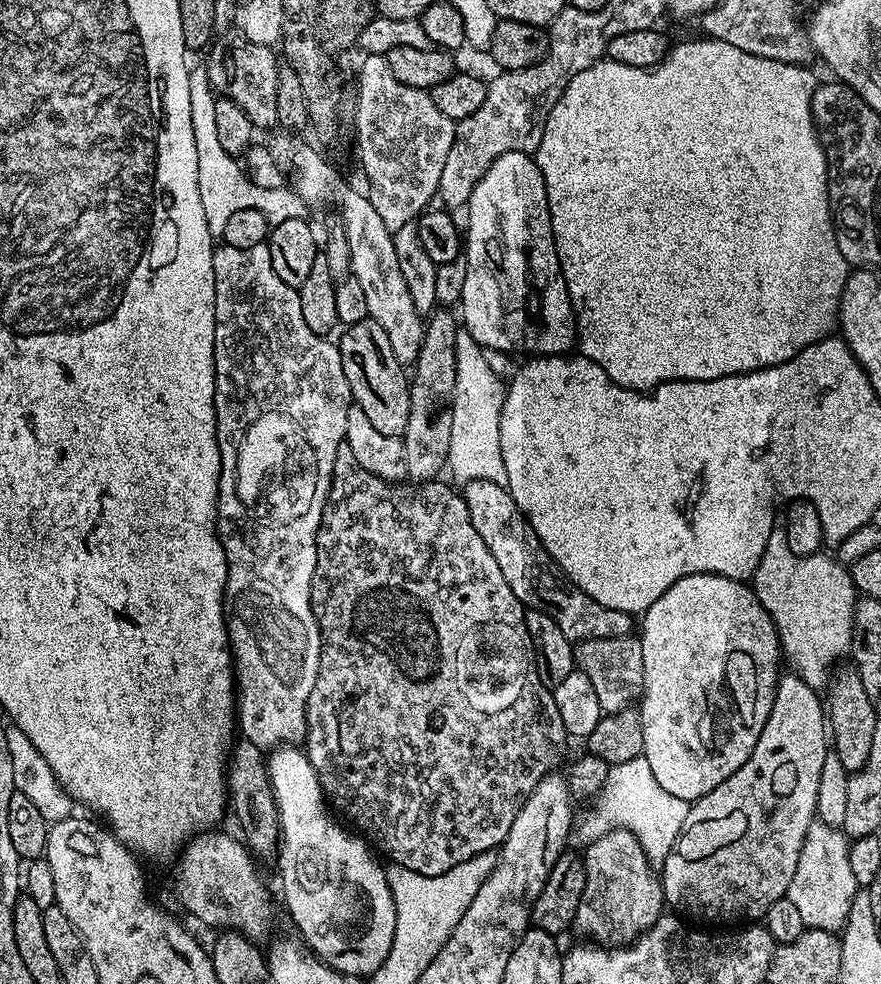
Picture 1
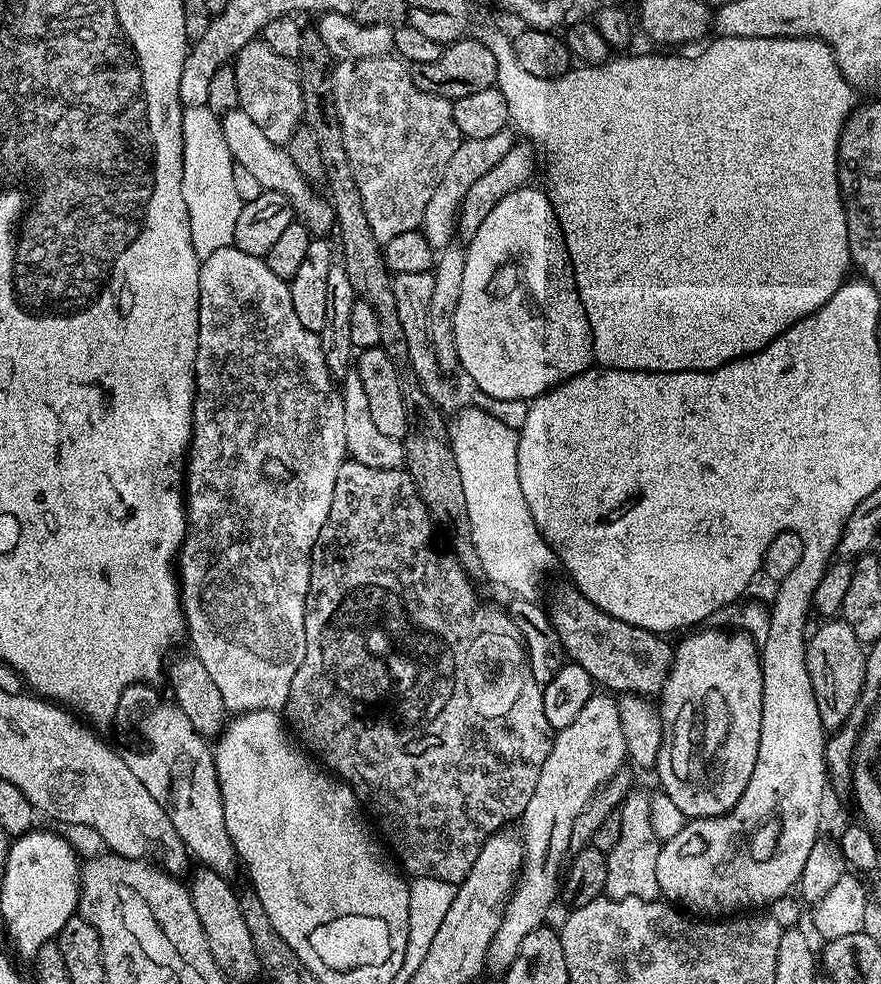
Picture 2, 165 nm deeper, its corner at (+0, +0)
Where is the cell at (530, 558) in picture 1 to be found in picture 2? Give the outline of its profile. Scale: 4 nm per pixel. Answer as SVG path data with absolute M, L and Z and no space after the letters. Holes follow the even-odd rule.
M567 586L568 588L560 589L552 598L551 606L548 606L549 616L552 620L552 625L555 628L555 632L558 634L559 640L562 642L565 655L571 663L582 666L588 674L590 674L592 680L600 687L600 685L606 687L603 689L618 693L618 694L634 694L644 695L647 697L659 695L659 692L664 686L664 680L668 675L669 669L672 667L672 658L674 655L673 647L671 643L664 642L665 640L661 635L655 632L648 631L644 627L630 626L629 623L622 622L621 619L614 618L612 615L606 614L605 611L598 609L588 598L581 594L574 586Z

